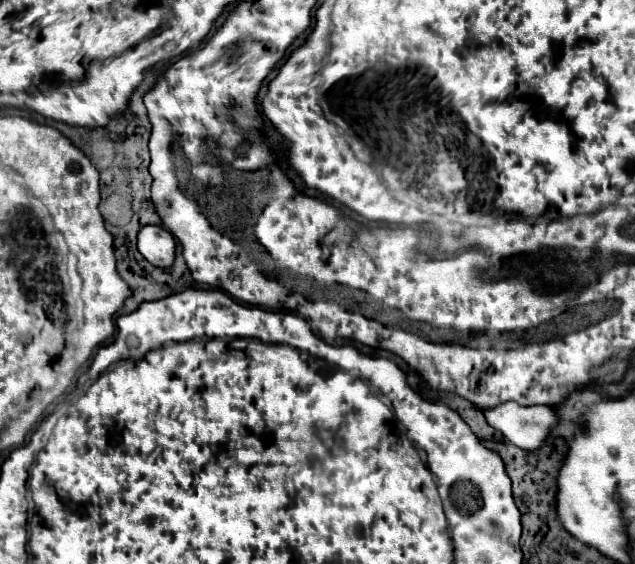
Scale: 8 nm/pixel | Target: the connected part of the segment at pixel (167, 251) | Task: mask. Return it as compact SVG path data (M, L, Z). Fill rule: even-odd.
M144 226L138 232L140 254L158 268L170 268L176 256L176 242L164 226Z

